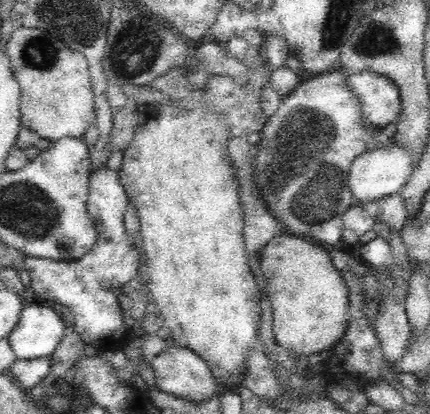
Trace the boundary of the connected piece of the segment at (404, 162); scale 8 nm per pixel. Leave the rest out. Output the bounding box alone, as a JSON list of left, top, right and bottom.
[347,144,414,203]

